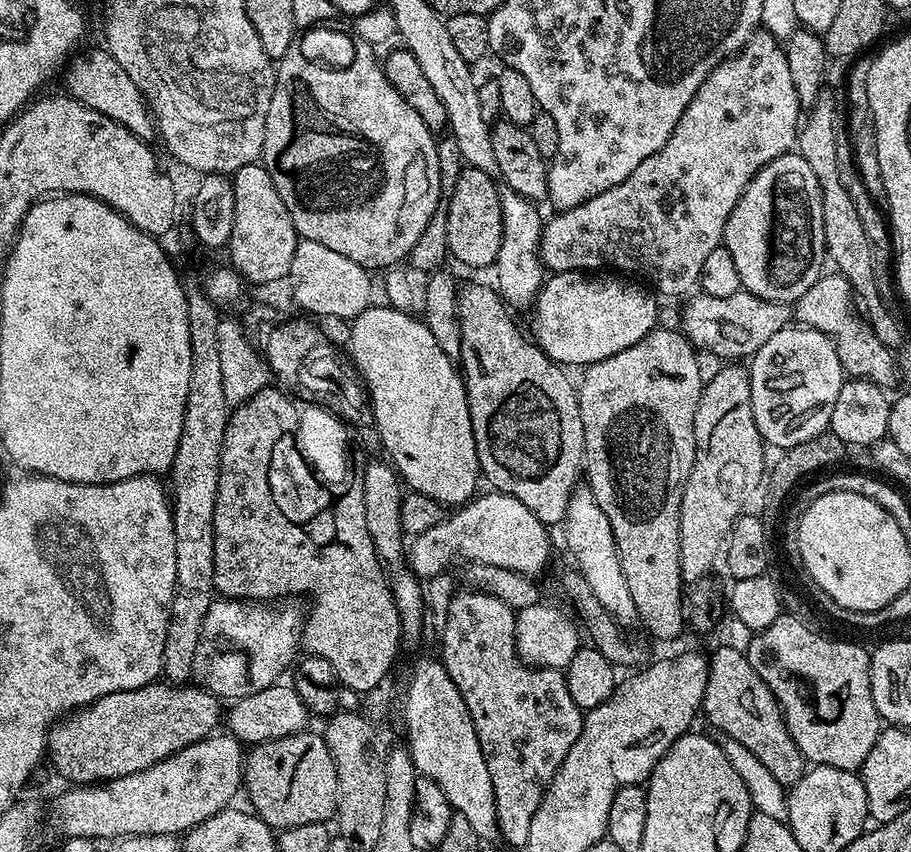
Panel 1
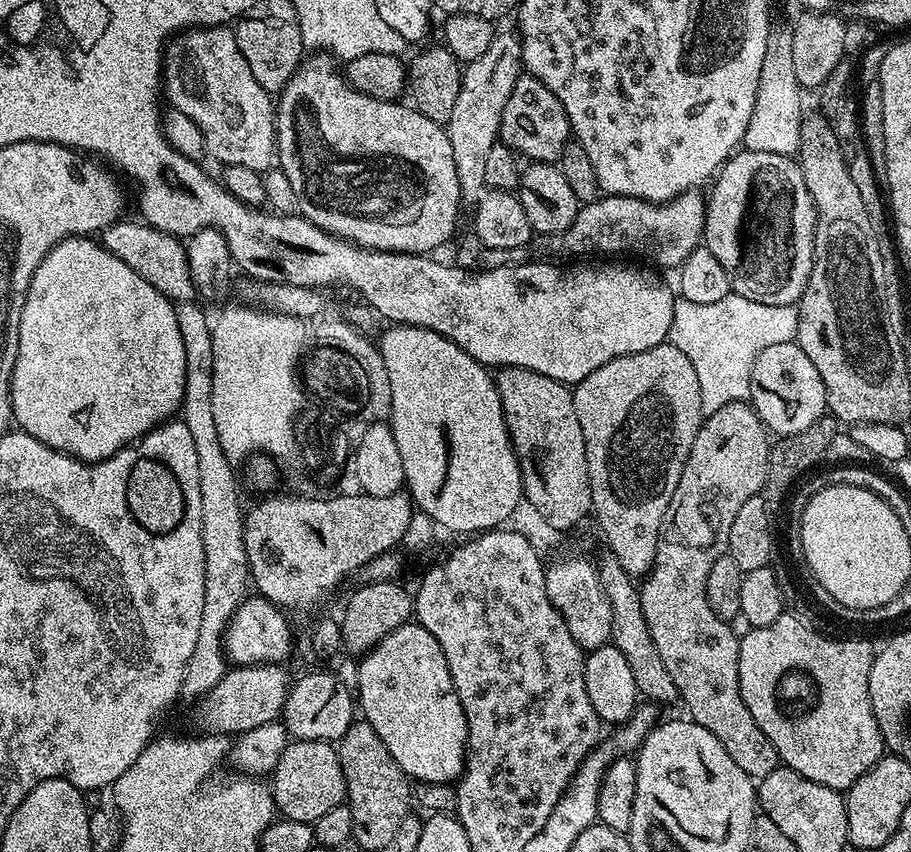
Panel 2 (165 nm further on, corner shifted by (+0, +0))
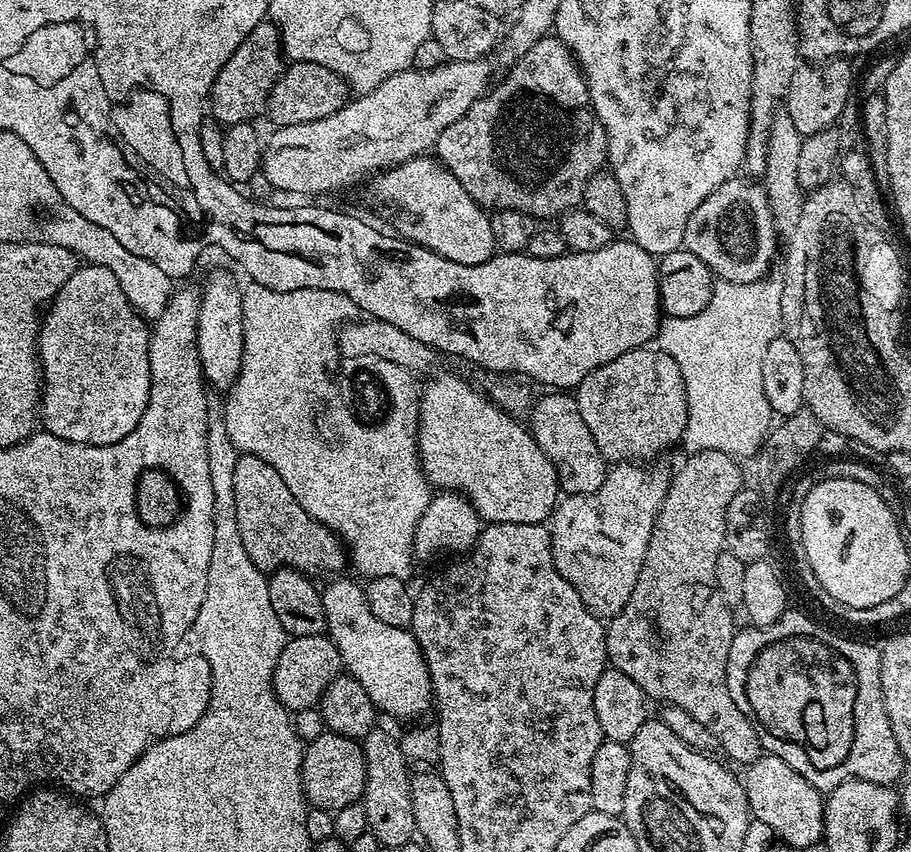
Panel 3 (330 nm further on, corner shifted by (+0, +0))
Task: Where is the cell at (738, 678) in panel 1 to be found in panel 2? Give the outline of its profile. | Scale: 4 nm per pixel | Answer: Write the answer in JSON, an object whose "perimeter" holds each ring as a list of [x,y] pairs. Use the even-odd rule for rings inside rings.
{"perimeter":[[[743,400],[730,402],[722,406],[722,410],[705,415],[698,438],[694,438],[694,446],[690,446],[690,458],[686,458],[686,466],[682,466],[682,478],[678,478],[674,498],[670,498],[670,506],[666,506],[662,526],[658,530],[658,548],[652,569],[639,585],[646,626],[662,656],[663,665],[677,686],[679,699],[688,707],[687,715],[698,726],[706,726],[706,730],[710,730],[710,734],[714,734],[714,738],[726,746],[726,754],[734,758],[734,763],[746,770],[746,774],[756,782],[764,780],[766,774],[781,767],[782,761],[778,750],[774,750],[774,742],[762,734],[758,722],[754,722],[750,710],[746,710],[746,702],[742,702],[738,686],[740,637],[734,634],[729,621],[718,618],[718,614],[710,610],[710,602],[706,602],[706,578],[710,574],[710,566],[714,566],[716,559],[728,551],[730,526],[738,514],[738,506],[742,506],[746,498],[763,493],[768,477],[769,451],[770,433],[751,403]]]}

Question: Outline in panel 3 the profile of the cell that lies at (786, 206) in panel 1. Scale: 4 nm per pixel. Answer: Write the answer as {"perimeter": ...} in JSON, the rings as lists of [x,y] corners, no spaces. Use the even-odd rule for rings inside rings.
{"perimeter":[[[733,178],[722,182],[704,199],[702,206],[686,222],[684,248],[711,268],[721,281],[730,284],[753,284],[769,275],[772,259],[777,259],[778,229],[770,210],[768,192],[763,183]]]}

